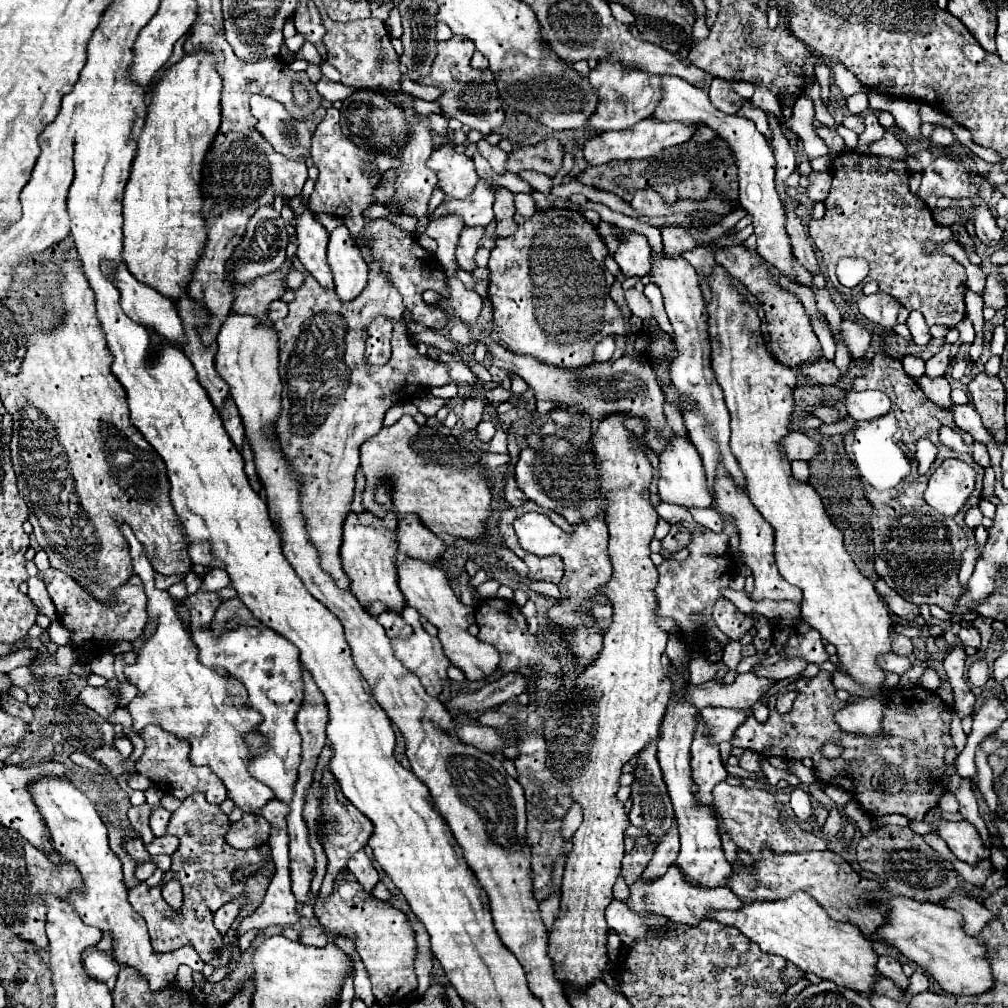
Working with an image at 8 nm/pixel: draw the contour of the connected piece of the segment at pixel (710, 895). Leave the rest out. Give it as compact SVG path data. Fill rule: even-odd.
M669 867L669 871L661 879L655 879L653 883L641 883L641 881L637 881L629 889L631 889L631 897L627 901L627 907L629 909L633 909L633 911L659 913L659 915L669 917L675 923L683 923L683 925L689 925L689 927L695 927L697 923L709 919L707 917L707 911L711 911L711 909L715 909L715 911L723 911L723 909L737 911L737 909L741 909L745 905L727 887L723 887L723 889L693 887L691 883L685 881L685 877L681 875L681 871L677 867Z

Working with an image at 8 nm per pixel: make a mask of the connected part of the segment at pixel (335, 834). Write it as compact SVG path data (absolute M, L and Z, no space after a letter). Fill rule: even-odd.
M335 783L329 785L326 790L325 805L323 805L323 811L325 811L325 821L323 821L323 835L321 835L321 843L323 843L323 849L325 849L325 855L329 859L329 867L327 867L327 875L325 875L325 881L321 885L321 895L327 897L329 891L331 891L331 885L335 881L335 877L347 867L347 861L351 859L353 853L361 851L369 837L373 835L373 823L357 809L353 807L351 803L341 803L339 799L339 787Z

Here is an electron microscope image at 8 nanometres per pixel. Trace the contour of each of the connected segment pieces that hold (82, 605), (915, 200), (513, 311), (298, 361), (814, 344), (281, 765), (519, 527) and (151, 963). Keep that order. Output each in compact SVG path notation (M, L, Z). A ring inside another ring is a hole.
M49 567L47 571L39 571L39 577L47 585L47 591L57 607L59 623L69 629L73 645L77 649L103 651L103 637L107 637L109 641L135 641L143 633L143 627L147 623L147 595L137 575L133 575L131 581L117 589L111 605L93 599L93 595L89 595L75 579L69 579L63 571L55 571L53 567Z
M857 151L849 153L839 153L835 159L831 159L829 171L833 175L833 187L829 193L829 201L837 201L827 211L827 217L823 219L813 219L809 221L809 235L813 237L813 243L817 249L823 253L823 259L829 263L829 279L833 287L841 293L849 295L858 294L863 286L870 281L877 281L879 289L883 293L889 293L893 299L897 299L903 307L909 311L921 311L925 317L927 325L945 325L945 327L955 327L959 321L965 319L965 269L949 255L923 255L921 253L921 243L923 241L949 241L953 237L949 227L937 225L931 209L921 201L917 195L909 191L909 169L905 161L889 159L889 157L875 157L875 155L863 155ZM841 257L863 257L871 265L871 271L857 287L848 289L837 281L835 275L835 263Z
M553 207L553 209L547 209L547 211L535 211L535 215L531 217L523 217L523 215L515 215L519 223L519 231L509 237L509 239L503 239L503 241L497 241L497 247L491 251L491 257L489 257L489 271L491 271L491 277L489 277L489 301L493 303L493 323L497 327L497 333L499 337L503 339L503 343L511 349L511 351L517 351L517 353L529 353L537 359L541 359L543 363L553 363L555 367L585 367L589 363L593 363L593 347L595 343L599 343L603 337L607 335L627 335L631 325L627 325L621 309L617 307L617 303L611 299L609 295L609 289L615 281L615 277L607 271L603 259L607 257L607 245L605 241L601 239L599 231L595 229L595 225L591 225L581 213L577 211L571 211L571 209L559 209L559 207Z
M371 255L369 267L369 285L363 293L351 301L341 301L333 289L321 287L315 277L307 275L301 289L297 289L297 299L289 303L289 315L275 323L279 335L279 373L283 383L281 393L281 415L277 415L277 437L281 441L281 449L293 471L297 471L299 485L301 485L301 513L305 519L309 541L319 551L321 569L337 583L339 589L349 591L351 579L345 575L341 565L341 535L343 535L343 521L353 503L353 489L355 489L355 471L359 467L359 447L379 429L383 427L385 411L419 391L441 387L445 383L457 383L449 377L445 363L435 363L425 359L409 341L407 327L401 321L403 315L403 299L397 287L391 283L391 277L383 273L383 269L375 263L377 259ZM375 317L389 317L393 323L401 323L395 327L395 341L393 341L393 355L385 365L369 365L365 361L365 329Z
M743 243L719 247L713 251L713 255L715 255L715 261L723 265L739 283L743 283L747 291L755 295L757 301L763 305L771 353L775 355L779 363L789 367L799 367L801 363L815 363L817 359L821 359L821 345L811 327L811 319L803 309L803 303L791 291L779 285L779 277L769 271L771 265L761 255L749 251Z
M197 591L195 595L183 599L183 603L191 611L191 637L199 649L199 661L207 667L225 669L227 673L237 677L249 693L251 709L257 709L263 715L259 733L267 739L267 751L263 755L255 755L249 761L249 773L261 783L269 785L279 801L289 803L293 799L297 767L301 763L301 735L295 727L295 713L299 711L303 701L303 681L297 647L293 647L293 643L263 624L257 627L237 627L215 639L213 631L201 629L201 625L211 623L213 613L219 605L217 593Z
M525 513L515 521L515 531L517 531L521 547L525 551L535 553L535 555L561 555L561 559L565 563L565 575L559 585L561 603L555 603L547 611L547 619L553 625L553 629L557 629L565 635L565 641L567 641L571 653L579 659L577 665L587 669L597 659L597 655L603 647L603 635L601 635L601 627L597 625L597 621L589 613L581 613L581 607L585 607L585 601L601 595L599 589L609 581L609 577L613 573L609 551L607 551L609 533L607 533L603 515L591 519L589 523L575 525L575 533L567 535L557 525L553 525L549 517L539 515L539 513Z
M41 779L35 785L31 785L31 795L41 815L45 817L55 849L83 875L85 891L73 891L71 903L77 915L81 917L81 921L85 921L91 927L97 927L99 931L111 933L113 937L111 957L121 965L133 967L149 983L149 991L161 991L169 987L175 981L179 965L189 965L193 971L201 971L203 963L197 951L189 945L173 953L153 951L145 921L141 919L141 915L133 911L133 907L127 901L127 887L123 883L121 859L111 851L107 841L107 827L103 825L89 797L69 779Z

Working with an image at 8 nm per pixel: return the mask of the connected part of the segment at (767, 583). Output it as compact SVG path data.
M719 465L717 475L715 475L715 509L723 515L733 519L737 533L739 533L739 553L745 561L745 565L753 571L753 579L755 579L755 591L753 591L753 601L761 601L761 599L773 599L773 601L795 601L801 603L801 589L787 583L781 573L777 571L775 565L775 535L773 535L773 527L763 519L763 515L755 509L755 505L749 501L747 493L737 487L731 479L731 475Z

